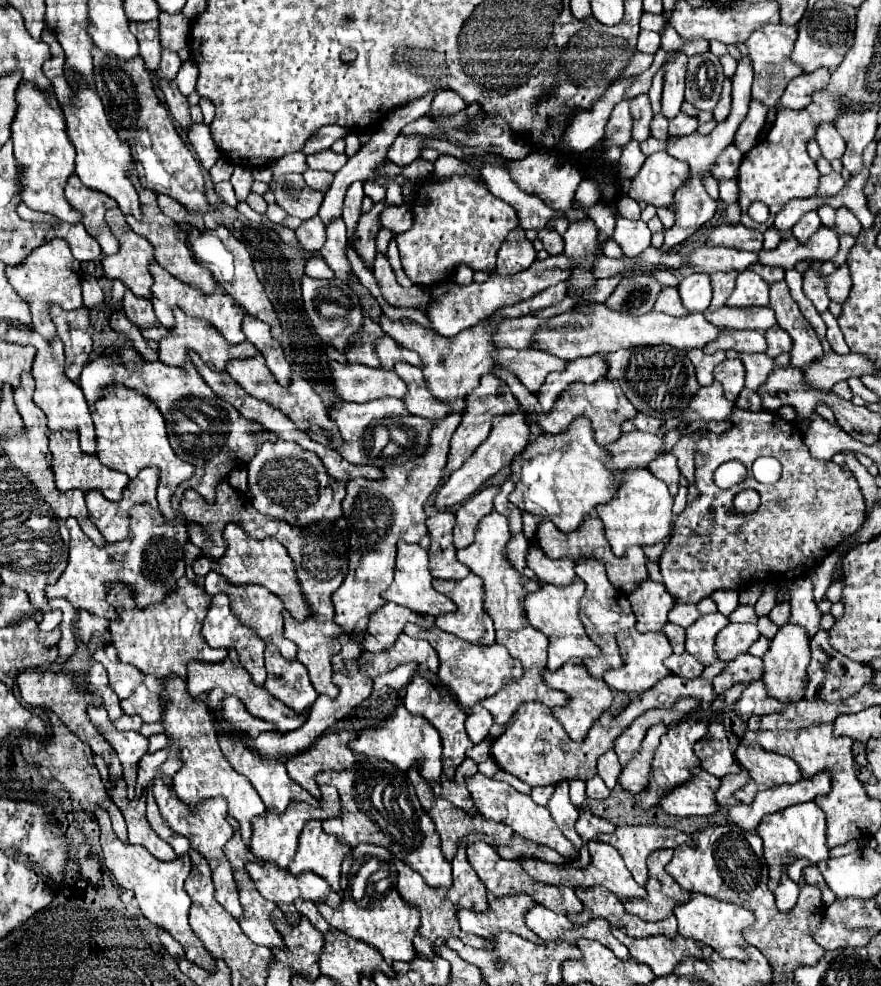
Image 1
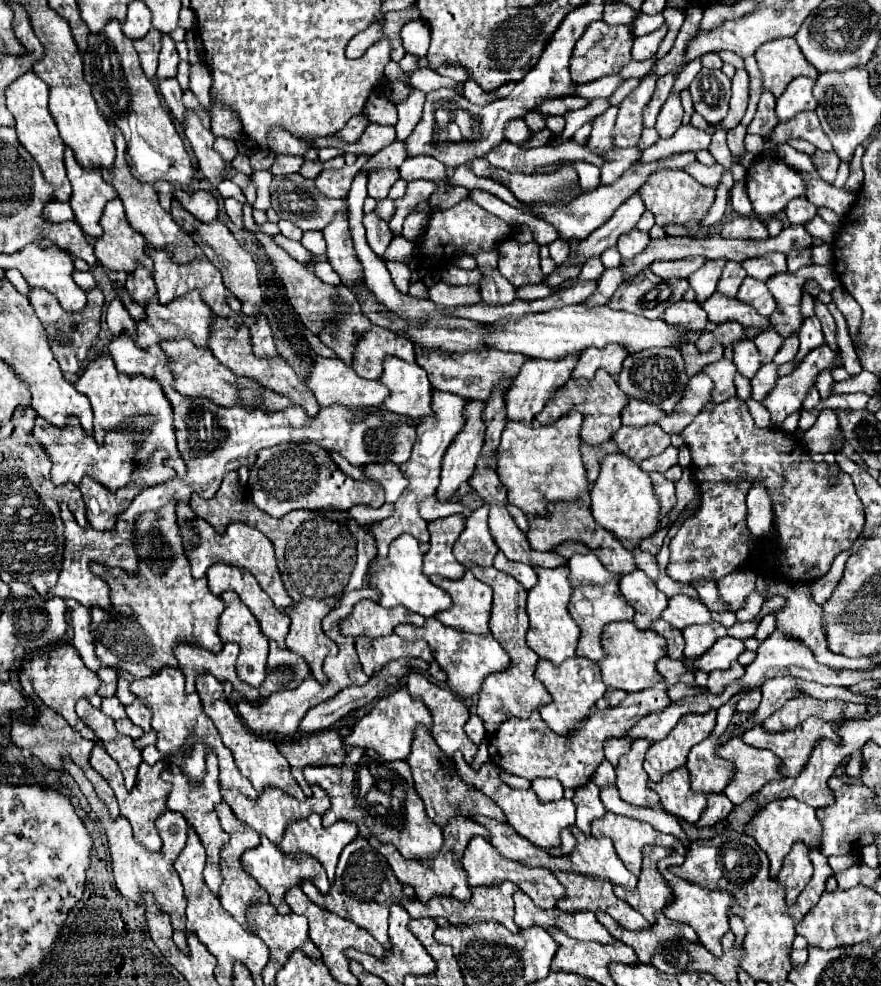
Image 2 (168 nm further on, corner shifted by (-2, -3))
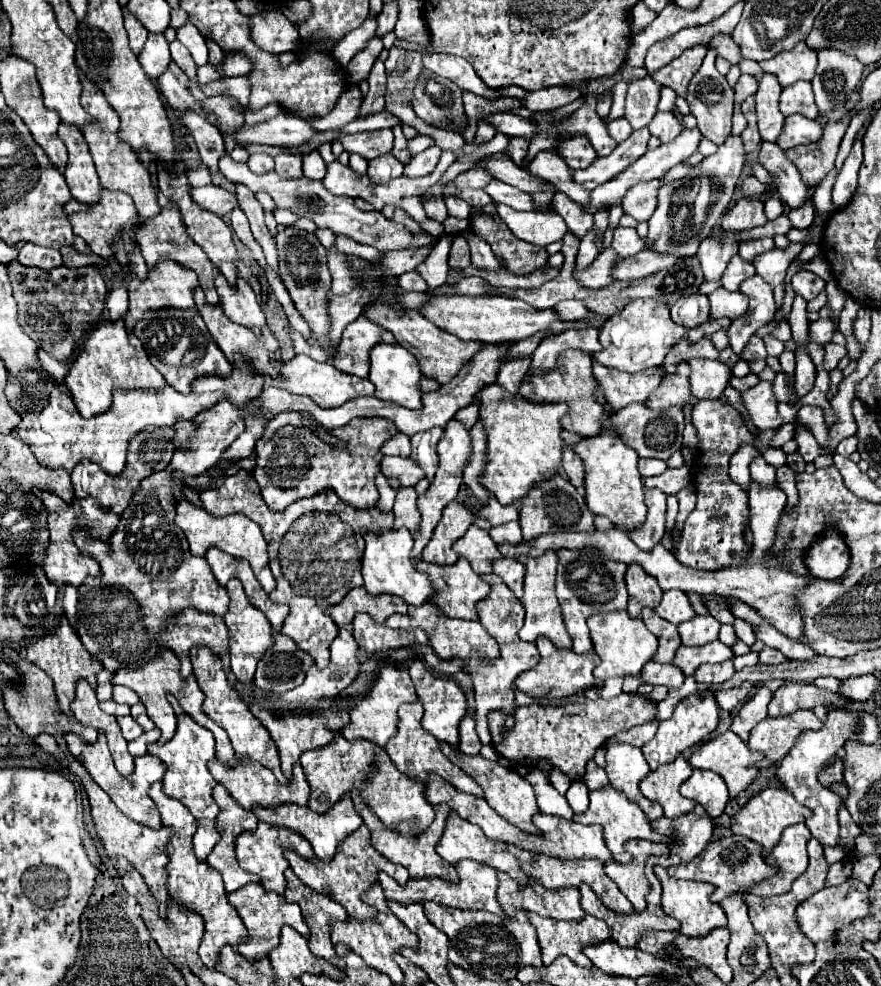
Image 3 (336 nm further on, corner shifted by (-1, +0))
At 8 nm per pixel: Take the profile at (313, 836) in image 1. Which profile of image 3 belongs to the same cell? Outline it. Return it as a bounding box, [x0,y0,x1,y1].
[255,797,363,863]

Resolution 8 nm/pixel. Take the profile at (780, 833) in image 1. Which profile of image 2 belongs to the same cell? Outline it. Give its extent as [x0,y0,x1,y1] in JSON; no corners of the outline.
[746,798,822,878]

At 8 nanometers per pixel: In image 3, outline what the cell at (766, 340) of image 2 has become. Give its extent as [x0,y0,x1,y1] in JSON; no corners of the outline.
[741,335,767,373]

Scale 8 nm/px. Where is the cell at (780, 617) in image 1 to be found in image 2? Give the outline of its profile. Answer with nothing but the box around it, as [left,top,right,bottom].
[756,616,774,642]

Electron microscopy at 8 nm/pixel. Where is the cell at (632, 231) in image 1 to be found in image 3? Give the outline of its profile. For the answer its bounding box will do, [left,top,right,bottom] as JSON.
[611,227,643,257]

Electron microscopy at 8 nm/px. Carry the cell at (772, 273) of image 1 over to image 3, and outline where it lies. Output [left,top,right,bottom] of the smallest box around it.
[739,237,775,263]

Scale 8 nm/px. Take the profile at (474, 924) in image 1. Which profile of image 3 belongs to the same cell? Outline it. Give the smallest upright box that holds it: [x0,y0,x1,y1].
[379,861,503,915]

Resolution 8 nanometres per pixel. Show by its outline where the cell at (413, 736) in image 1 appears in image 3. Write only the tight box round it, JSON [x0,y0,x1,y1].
[341,667,417,747]

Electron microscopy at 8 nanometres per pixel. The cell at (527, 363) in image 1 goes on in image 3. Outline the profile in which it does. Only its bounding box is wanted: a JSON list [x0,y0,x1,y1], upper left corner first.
[365,305,485,385]

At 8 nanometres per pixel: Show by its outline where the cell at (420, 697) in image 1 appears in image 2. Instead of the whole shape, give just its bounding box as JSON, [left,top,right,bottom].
[408,672,478,764]

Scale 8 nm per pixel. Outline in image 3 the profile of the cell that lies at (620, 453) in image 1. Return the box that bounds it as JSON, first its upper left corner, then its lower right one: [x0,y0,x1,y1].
[563,443,585,487]

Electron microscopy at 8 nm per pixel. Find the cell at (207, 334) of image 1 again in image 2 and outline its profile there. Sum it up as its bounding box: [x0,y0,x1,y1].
[136,292,212,348]

